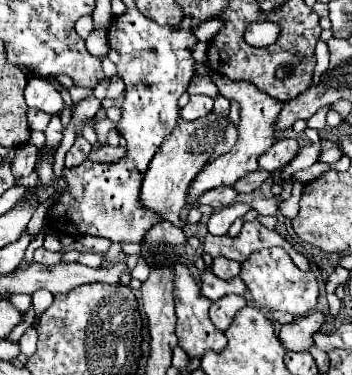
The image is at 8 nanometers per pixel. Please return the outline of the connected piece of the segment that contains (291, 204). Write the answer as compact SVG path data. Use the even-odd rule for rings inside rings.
M295 183L295 185L293 185L293 191L291 191L291 197L289 197L287 201L283 201L283 215L285 215L287 219L293 219L293 217L299 213L301 193L303 193L303 183Z

